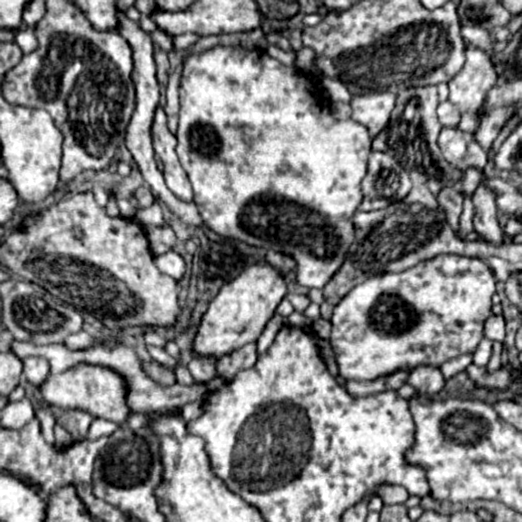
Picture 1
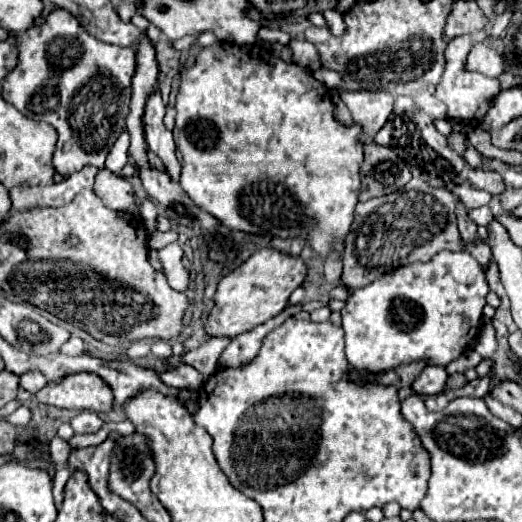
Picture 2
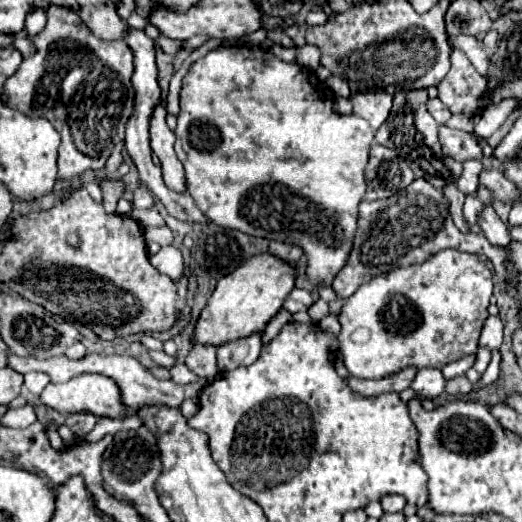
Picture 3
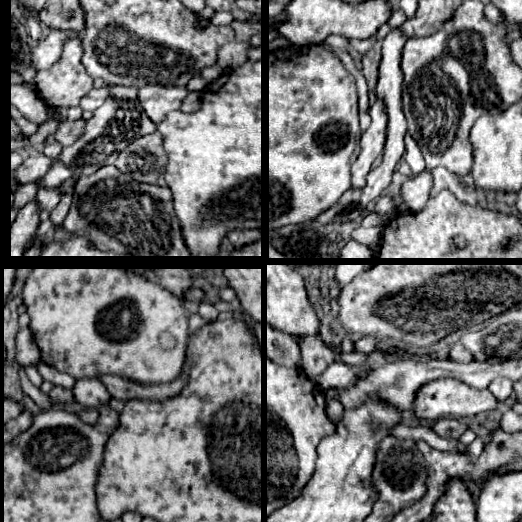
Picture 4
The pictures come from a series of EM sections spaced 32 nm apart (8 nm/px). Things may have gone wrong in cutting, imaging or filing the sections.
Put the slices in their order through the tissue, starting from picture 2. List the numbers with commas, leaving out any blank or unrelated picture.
2, 4, 3, 1

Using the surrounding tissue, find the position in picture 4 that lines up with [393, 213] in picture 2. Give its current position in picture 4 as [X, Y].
[133, 198]

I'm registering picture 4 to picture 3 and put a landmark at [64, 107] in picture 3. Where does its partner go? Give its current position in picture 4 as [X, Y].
[465, 102]

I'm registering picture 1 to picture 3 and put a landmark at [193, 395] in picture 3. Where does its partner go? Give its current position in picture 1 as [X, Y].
[196, 400]

